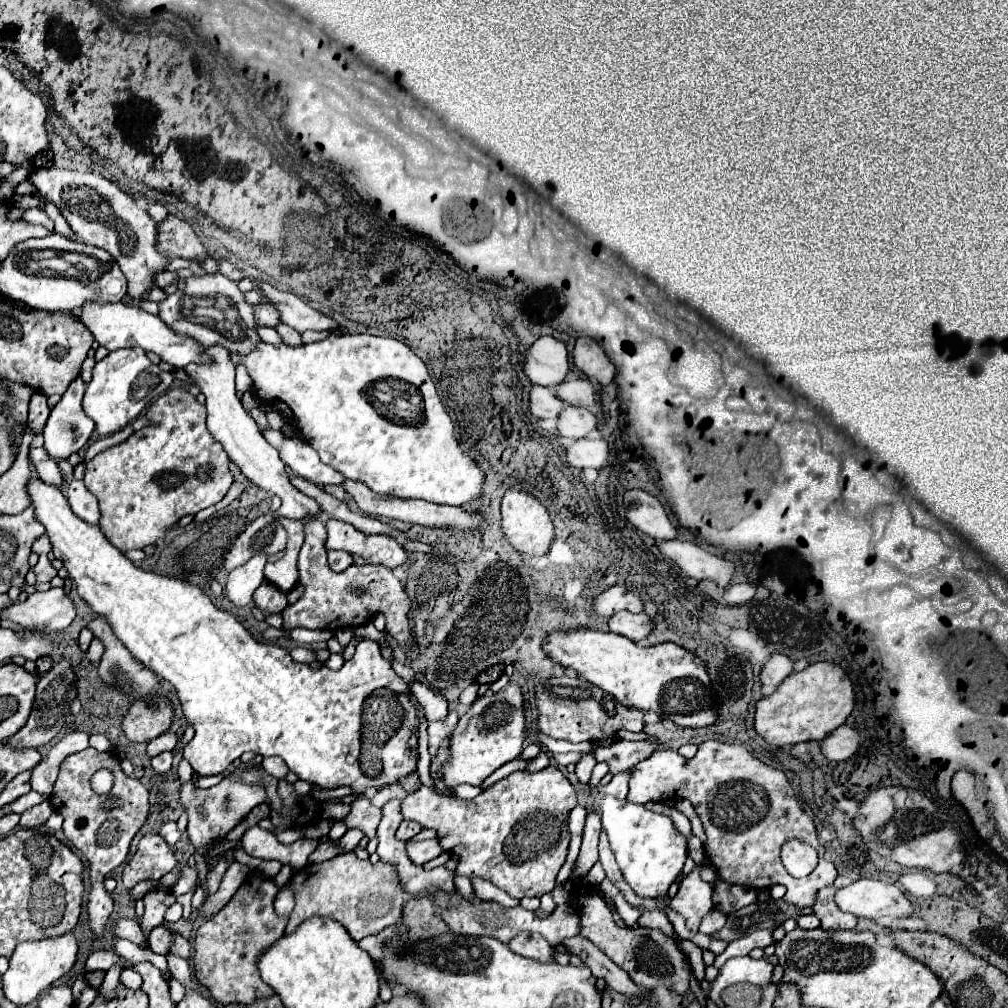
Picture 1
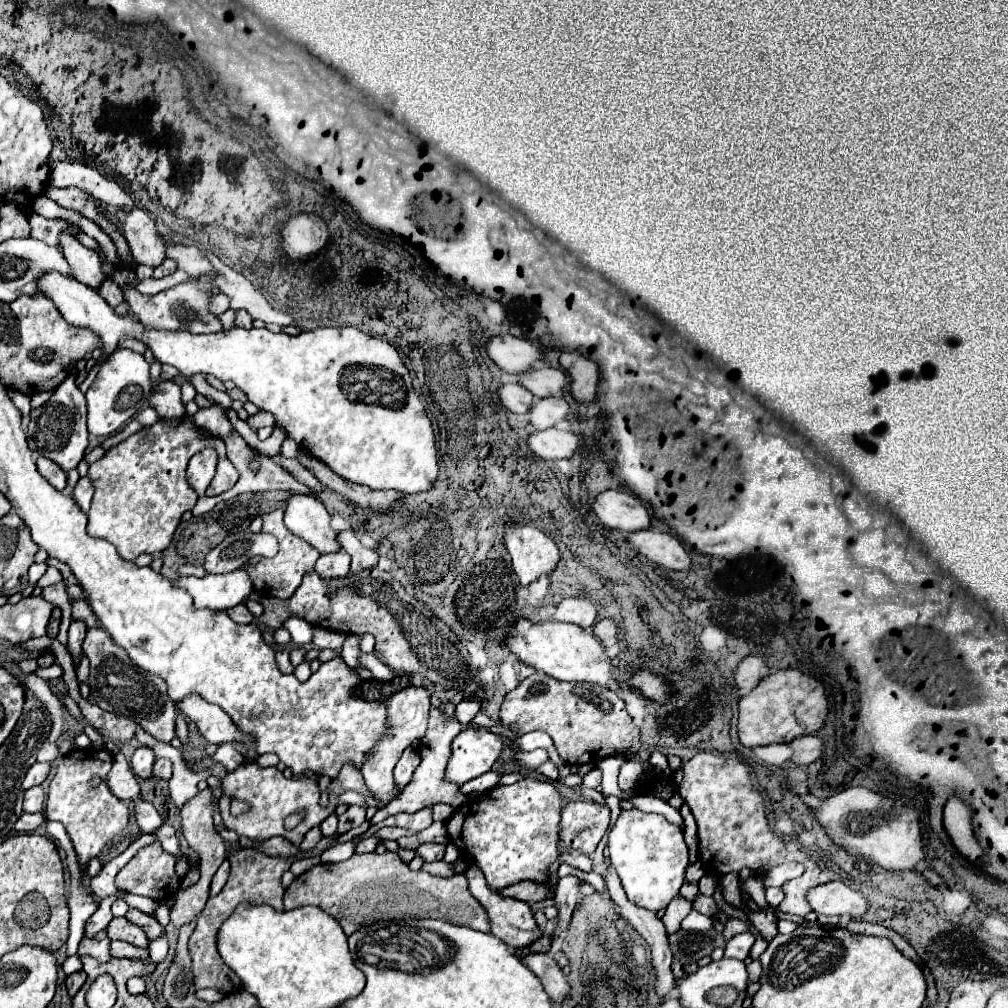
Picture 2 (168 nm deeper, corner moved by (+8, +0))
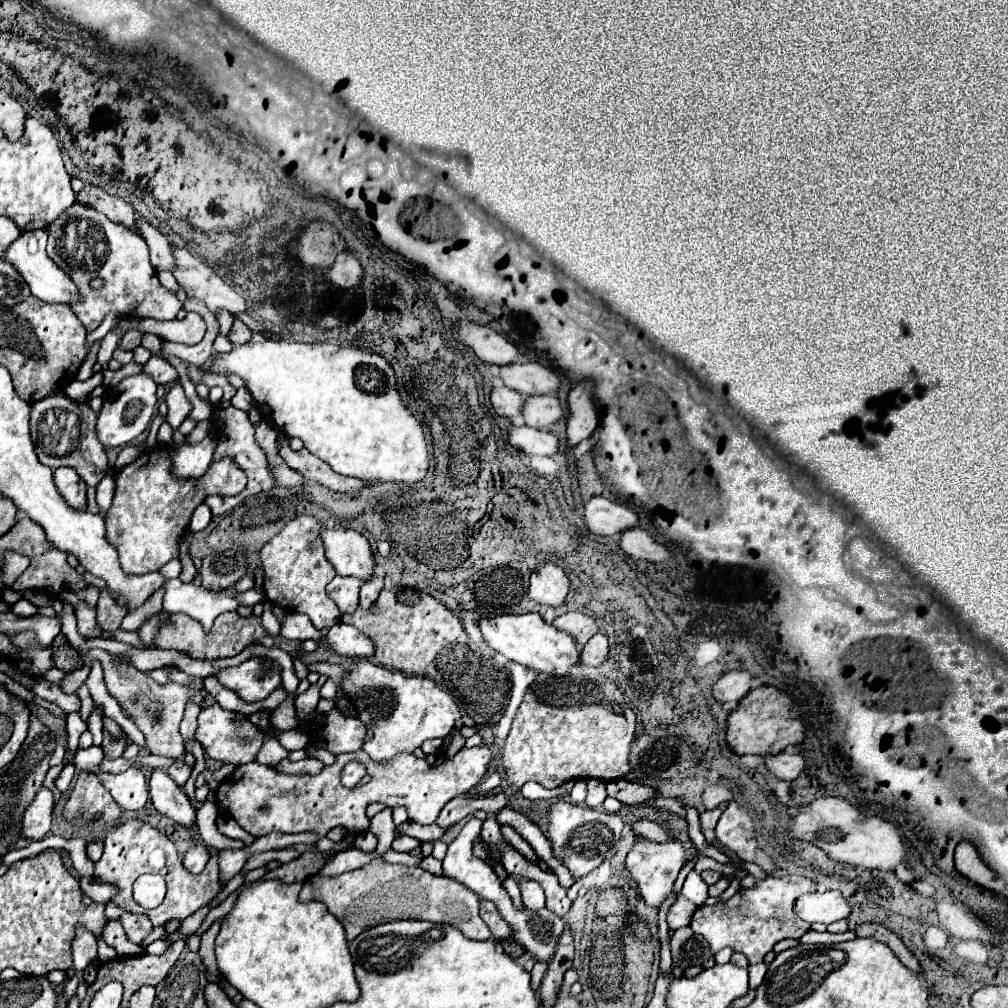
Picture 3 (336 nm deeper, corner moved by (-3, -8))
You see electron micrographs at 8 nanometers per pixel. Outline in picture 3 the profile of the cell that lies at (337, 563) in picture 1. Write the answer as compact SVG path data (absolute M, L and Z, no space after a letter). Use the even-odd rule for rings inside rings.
M336 576L330 584L328 584L328 596L336 602L336 606L340 608L342 614L350 614L358 608L358 592L360 592L360 582L356 582L354 578L342 578Z

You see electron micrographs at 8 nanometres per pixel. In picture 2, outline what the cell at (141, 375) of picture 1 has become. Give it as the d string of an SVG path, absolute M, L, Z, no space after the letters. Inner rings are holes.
M119 348L113 352L99 368L97 378L85 392L87 398L87 426L93 436L111 436L123 428L127 420L131 420L137 412L149 406L149 396L153 392L155 382L149 374L149 364L145 358L133 350Z

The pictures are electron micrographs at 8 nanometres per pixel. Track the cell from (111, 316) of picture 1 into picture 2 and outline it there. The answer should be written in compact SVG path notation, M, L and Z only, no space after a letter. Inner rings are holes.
M49 272L39 280L39 290L53 300L67 324L89 328L101 340L101 358L107 358L117 350L119 340L135 338L143 342L161 364L175 366L183 376L191 374L211 374L223 382L233 380L241 388L249 402L259 410L271 412L279 426L285 428L287 436L293 438L305 452L325 462L335 474L343 476L353 484L367 486L371 490L397 490L405 494L427 492L435 486L439 478L439 460L435 448L435 434L431 418L425 412L423 398L415 392L407 366L403 364L399 352L389 342L363 334L357 328L315 328L311 332L301 332L289 336L285 332L275 334L267 328L233 328L217 334L191 334L191 332L171 332L145 326L135 316L117 314L97 290L61 276L59 272Z

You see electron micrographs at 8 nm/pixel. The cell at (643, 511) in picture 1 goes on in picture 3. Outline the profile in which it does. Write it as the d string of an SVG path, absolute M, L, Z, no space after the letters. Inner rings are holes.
M594 496L594 498L590 498L590 500L584 504L584 524L586 524L586 528L588 528L592 534L612 536L612 534L622 532L624 528L638 526L638 516L636 516L626 504L620 504L620 502L602 498L602 496Z

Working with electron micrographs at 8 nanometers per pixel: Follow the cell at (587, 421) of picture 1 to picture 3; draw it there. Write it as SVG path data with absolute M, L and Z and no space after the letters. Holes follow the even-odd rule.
M540 394L540 396L526 396L522 414L526 420L526 426L534 426L540 430L546 430L550 424L562 418L562 406L556 396Z

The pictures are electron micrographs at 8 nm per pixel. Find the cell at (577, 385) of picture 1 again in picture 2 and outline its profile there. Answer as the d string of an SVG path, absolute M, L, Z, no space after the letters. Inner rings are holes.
M537 368L531 372L525 372L515 378L521 382L533 396L537 398L549 398L549 396L563 396L563 388L567 384L567 378L561 370L557 368Z

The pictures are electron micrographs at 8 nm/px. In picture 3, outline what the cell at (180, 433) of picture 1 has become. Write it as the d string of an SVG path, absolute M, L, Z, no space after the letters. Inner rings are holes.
M158 444L158 448L146 450L136 462L116 474L116 494L106 516L106 538L118 550L120 568L126 574L140 576L156 572L172 558L178 558L180 536L184 536L192 512L204 502L208 492L234 496L244 490L246 476L236 464L232 464L232 460L212 464L208 472L196 480L174 478L168 450L166 444Z

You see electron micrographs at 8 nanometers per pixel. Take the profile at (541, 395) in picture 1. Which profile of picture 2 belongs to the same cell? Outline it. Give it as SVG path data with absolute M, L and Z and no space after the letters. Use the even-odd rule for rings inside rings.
M507 382L499 388L499 398L503 406L515 414L527 414L535 402L535 396L517 382Z

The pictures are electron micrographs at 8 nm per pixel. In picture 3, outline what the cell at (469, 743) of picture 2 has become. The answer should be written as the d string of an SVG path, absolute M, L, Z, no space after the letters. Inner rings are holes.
M488 746L462 748L452 760L448 760L448 764L428 768L424 758L416 758L410 752L400 752L390 762L380 764L374 762L364 750L358 750L358 752L338 754L336 762L332 766L324 766L316 776L312 774L292 776L286 772L278 772L272 766L258 764L254 760L236 766L236 770L220 784L220 788L216 790L216 806L220 806L222 812L230 814L254 838L270 832L296 834L306 830L314 830L320 836L326 836L328 830L336 826L346 828L352 836L358 836L364 834L370 826L366 808L368 804L374 802L382 802L388 808L404 806L412 822L432 824L436 822L446 802L450 802L452 798L468 792L478 782L482 782L490 758L492 750ZM352 760L360 760L366 764L372 782L350 790L340 784L340 770Z

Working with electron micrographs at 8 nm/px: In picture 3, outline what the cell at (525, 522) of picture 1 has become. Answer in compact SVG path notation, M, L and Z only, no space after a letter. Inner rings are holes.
M546 562L530 576L530 598L544 606L562 606L568 594L570 580L564 570L552 562Z

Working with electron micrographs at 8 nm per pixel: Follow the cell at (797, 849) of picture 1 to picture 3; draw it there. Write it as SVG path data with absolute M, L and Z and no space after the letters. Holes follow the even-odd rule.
M768 876L764 880L756 880L752 888L740 888L726 902L718 902L714 906L698 906L690 928L706 938L712 954L728 946L734 952L744 954L750 964L756 964L764 960L776 942L784 938L800 940L810 930L810 926L804 924L792 910L792 902L798 896L816 890L816 884L802 876Z

